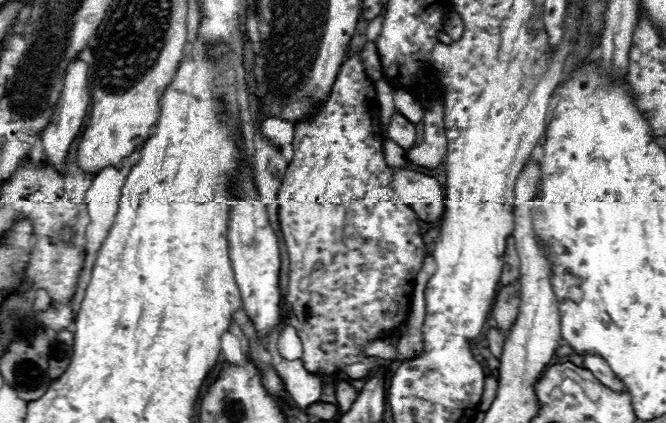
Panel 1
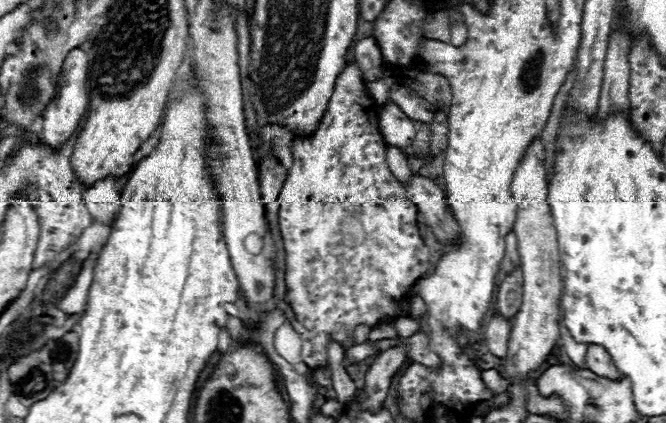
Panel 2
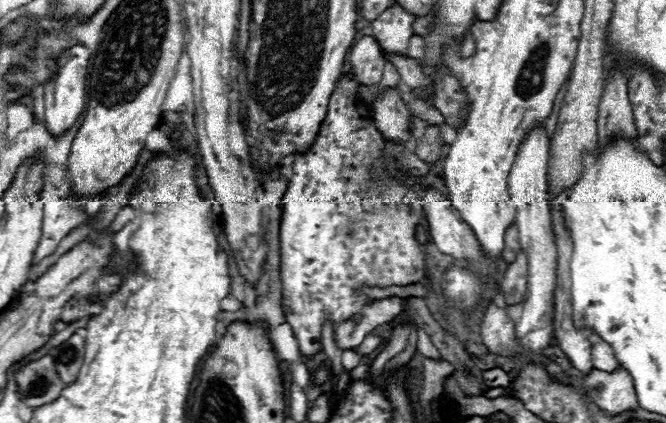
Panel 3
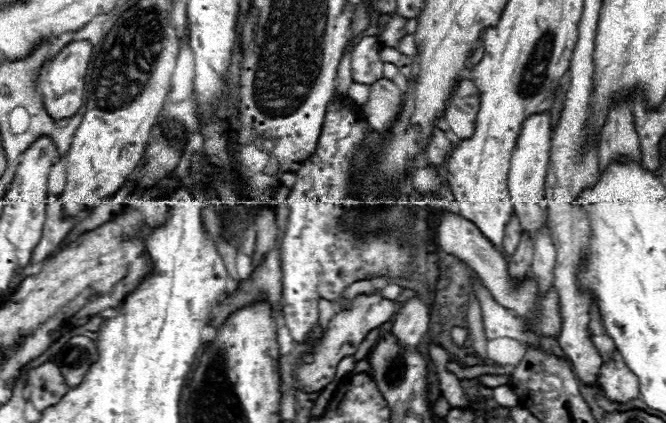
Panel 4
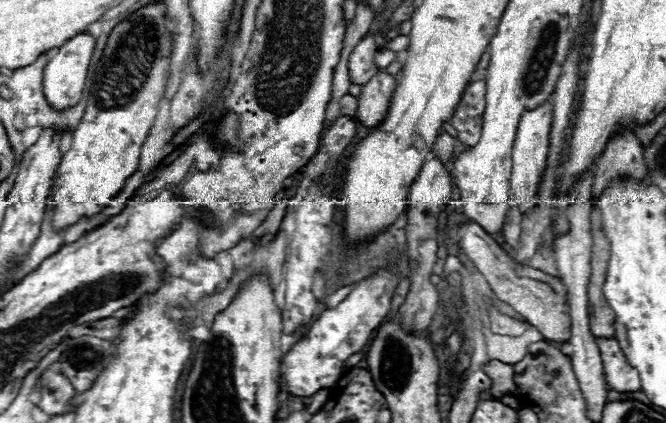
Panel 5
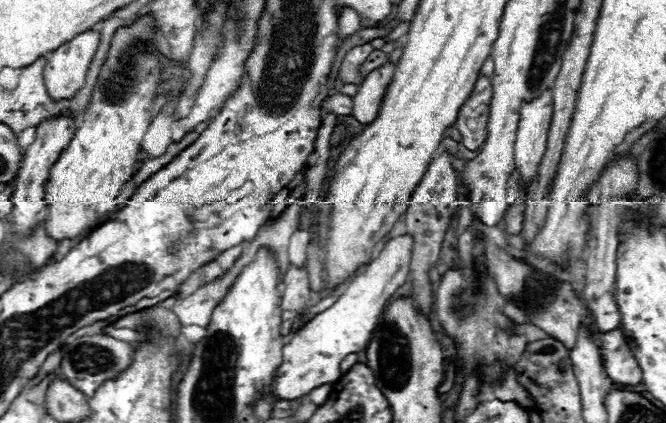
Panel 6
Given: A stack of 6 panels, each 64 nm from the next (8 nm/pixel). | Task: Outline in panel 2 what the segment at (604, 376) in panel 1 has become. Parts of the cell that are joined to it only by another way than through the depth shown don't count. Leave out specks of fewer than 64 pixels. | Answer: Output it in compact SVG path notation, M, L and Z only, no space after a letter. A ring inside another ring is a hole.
M596 344L588 346L586 368L592 370L594 374L598 374L598 376L606 376L610 380L618 380L620 378L620 372L616 370L616 366L614 366L608 350L604 350L604 346L596 346Z

